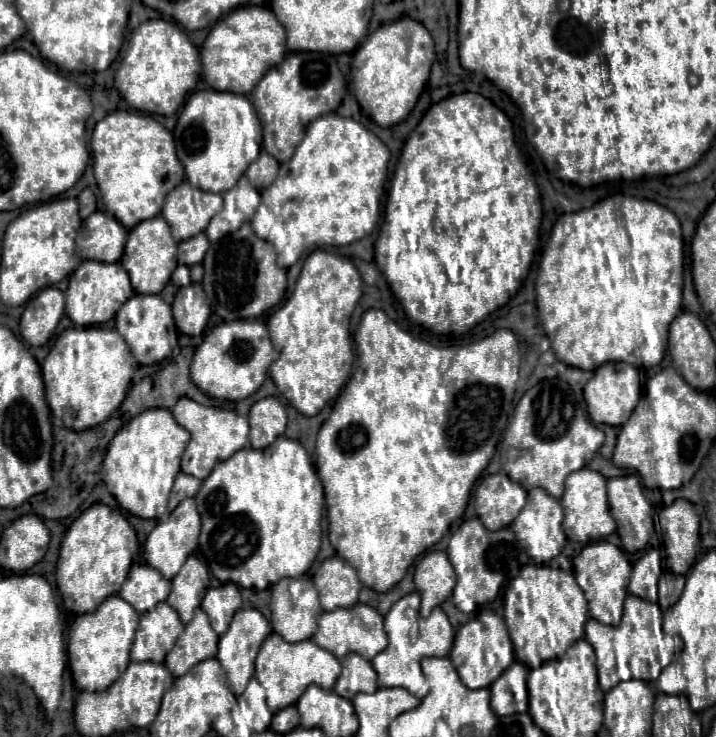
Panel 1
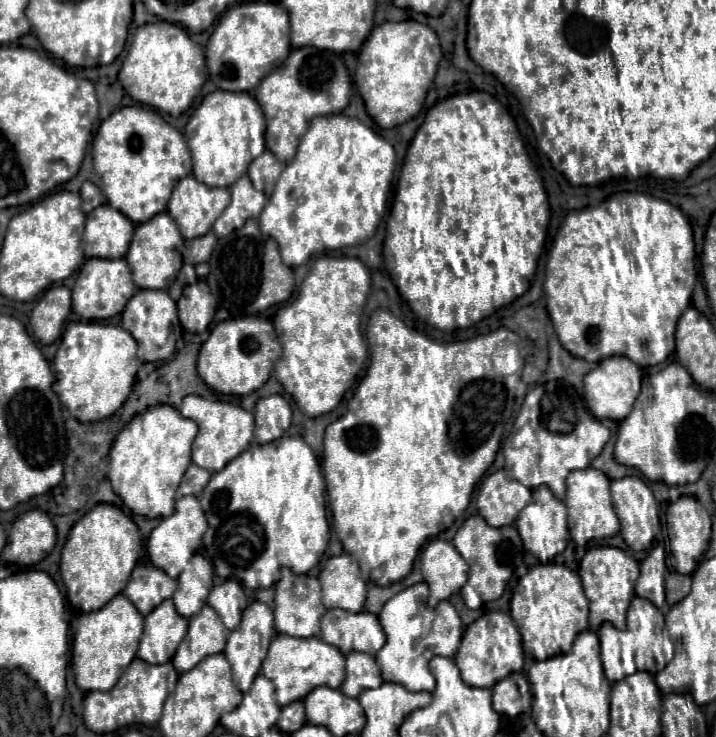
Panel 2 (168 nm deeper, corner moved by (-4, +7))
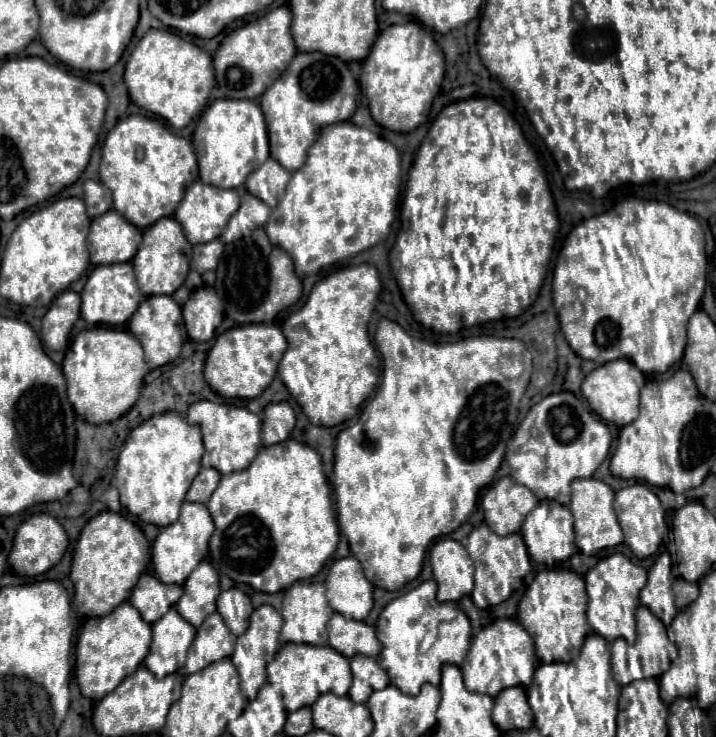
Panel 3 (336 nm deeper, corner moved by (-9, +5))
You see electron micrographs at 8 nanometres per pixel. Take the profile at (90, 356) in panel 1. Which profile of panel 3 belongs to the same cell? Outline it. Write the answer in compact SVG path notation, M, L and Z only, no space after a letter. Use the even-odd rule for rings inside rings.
M97 327L77 333L63 359L67 397L75 411L93 425L115 421L127 413L139 399L147 371L149 367L145 363L141 343L129 331L111 327Z

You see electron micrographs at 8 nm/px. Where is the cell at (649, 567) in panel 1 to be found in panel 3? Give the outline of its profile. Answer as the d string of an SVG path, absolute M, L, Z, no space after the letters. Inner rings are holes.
M667 551L661 553L649 569L647 585L641 591L641 603L649 607L665 625L669 625L677 615L671 591L671 557Z

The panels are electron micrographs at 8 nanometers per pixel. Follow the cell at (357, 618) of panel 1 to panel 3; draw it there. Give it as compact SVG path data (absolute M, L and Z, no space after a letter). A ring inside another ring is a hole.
M335 613L329 621L329 645L345 657L353 657L357 653L379 657L381 653L381 643L377 641L373 625L367 625L365 621L345 619L339 613Z

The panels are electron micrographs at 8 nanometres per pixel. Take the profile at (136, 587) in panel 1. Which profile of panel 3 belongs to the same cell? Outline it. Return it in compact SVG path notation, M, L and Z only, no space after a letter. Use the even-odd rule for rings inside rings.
M143 573L131 593L129 603L141 613L141 617L147 623L153 623L179 601L181 593L183 593L181 585L167 585L161 583L155 575Z

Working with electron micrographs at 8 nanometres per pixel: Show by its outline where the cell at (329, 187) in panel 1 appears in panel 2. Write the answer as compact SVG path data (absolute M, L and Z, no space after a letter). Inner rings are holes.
M342 113L312 119L308 133L300 141L296 157L284 167L280 179L276 181L272 197L258 219L260 231L264 231L266 237L274 237L278 241L282 261L288 267L298 267L306 263L312 255L328 249L360 245L376 233L376 227L386 213L394 161L394 147L362 121L346 117Z

